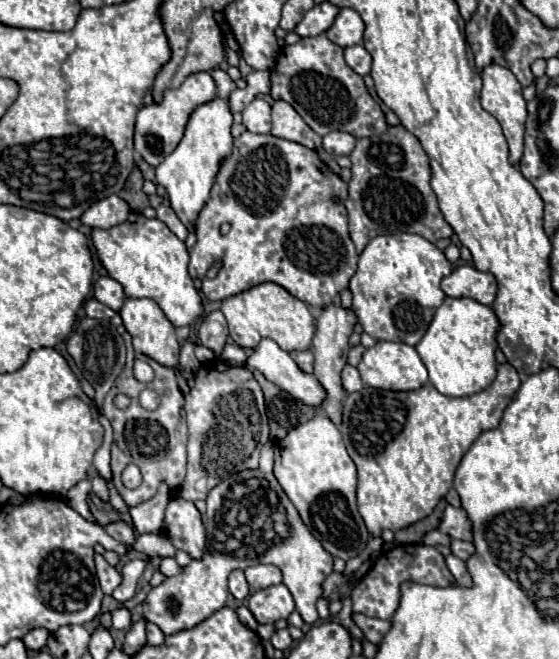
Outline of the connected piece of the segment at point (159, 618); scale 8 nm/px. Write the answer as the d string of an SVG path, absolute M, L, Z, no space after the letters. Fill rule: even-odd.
M262 470L238 472L238 476L230 476L230 480L222 480L222 484L214 486L206 504L208 522L204 526L208 546L204 556L192 560L180 574L166 578L160 586L148 592L142 604L146 620L158 624L166 636L194 628L226 604L226 582L230 572L254 564L274 564L282 570L284 584L292 592L296 610L304 622L316 622L316 600L322 594L320 584L332 572L332 556L304 526L298 510L288 500L278 480ZM240 554L254 554L254 558L242 558Z

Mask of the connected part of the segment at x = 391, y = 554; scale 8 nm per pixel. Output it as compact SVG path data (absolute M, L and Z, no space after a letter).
M410 544L410 546L396 546L378 556L370 572L358 582L358 586L352 592L352 610L372 616L372 618L382 618L390 620L392 614L398 608L400 600L400 584L412 580L420 584L432 584L432 586L448 586L454 582L454 576L444 564L444 556L434 548L434 546L424 546L424 544Z

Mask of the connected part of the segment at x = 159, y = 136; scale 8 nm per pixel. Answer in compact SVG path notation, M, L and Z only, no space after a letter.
M208 72L190 74L178 88L164 90L160 100L152 100L150 104L142 104L136 114L136 130L134 130L134 148L150 166L158 166L182 140L184 126L188 122L190 112L216 96L216 84Z

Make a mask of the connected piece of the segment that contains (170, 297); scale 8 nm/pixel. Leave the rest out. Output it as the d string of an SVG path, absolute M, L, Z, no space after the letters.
M134 214L108 230L94 228L92 244L110 278L118 280L130 298L154 300L174 326L188 326L202 314L202 300L188 276L188 250L184 242L158 218Z

